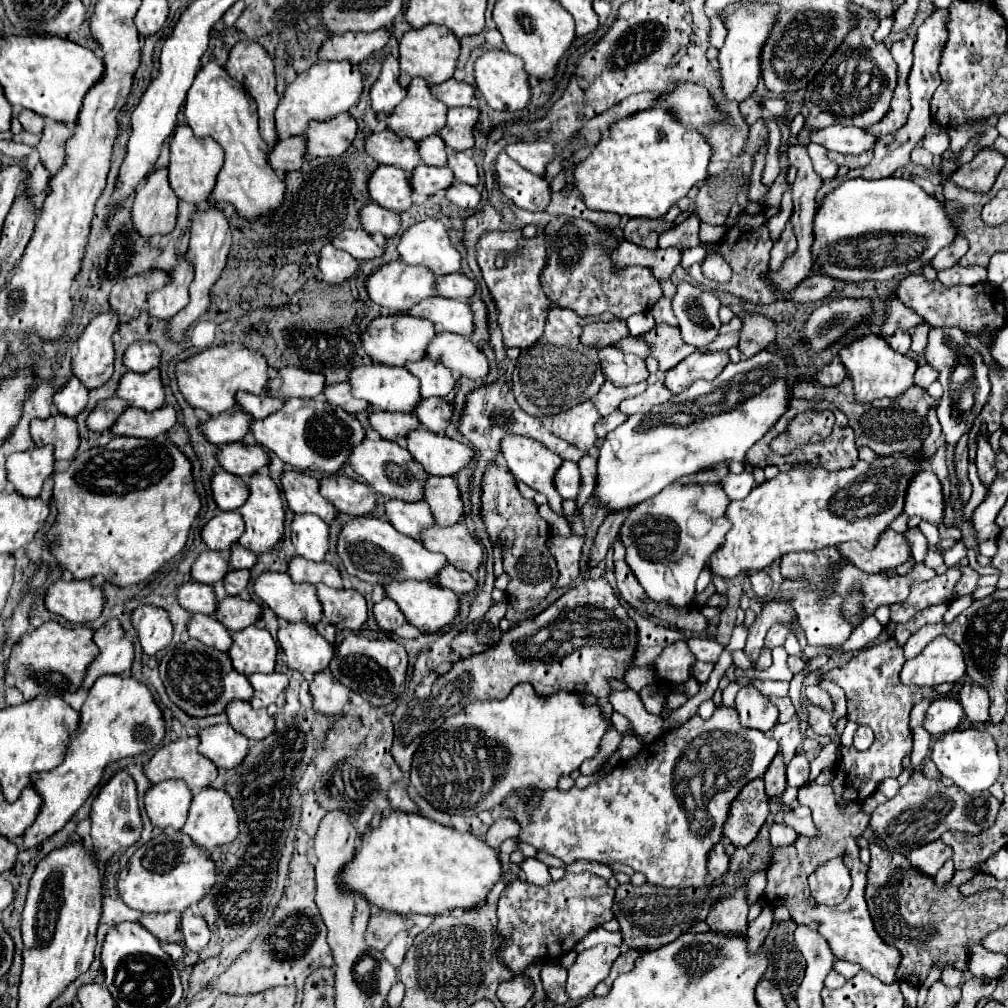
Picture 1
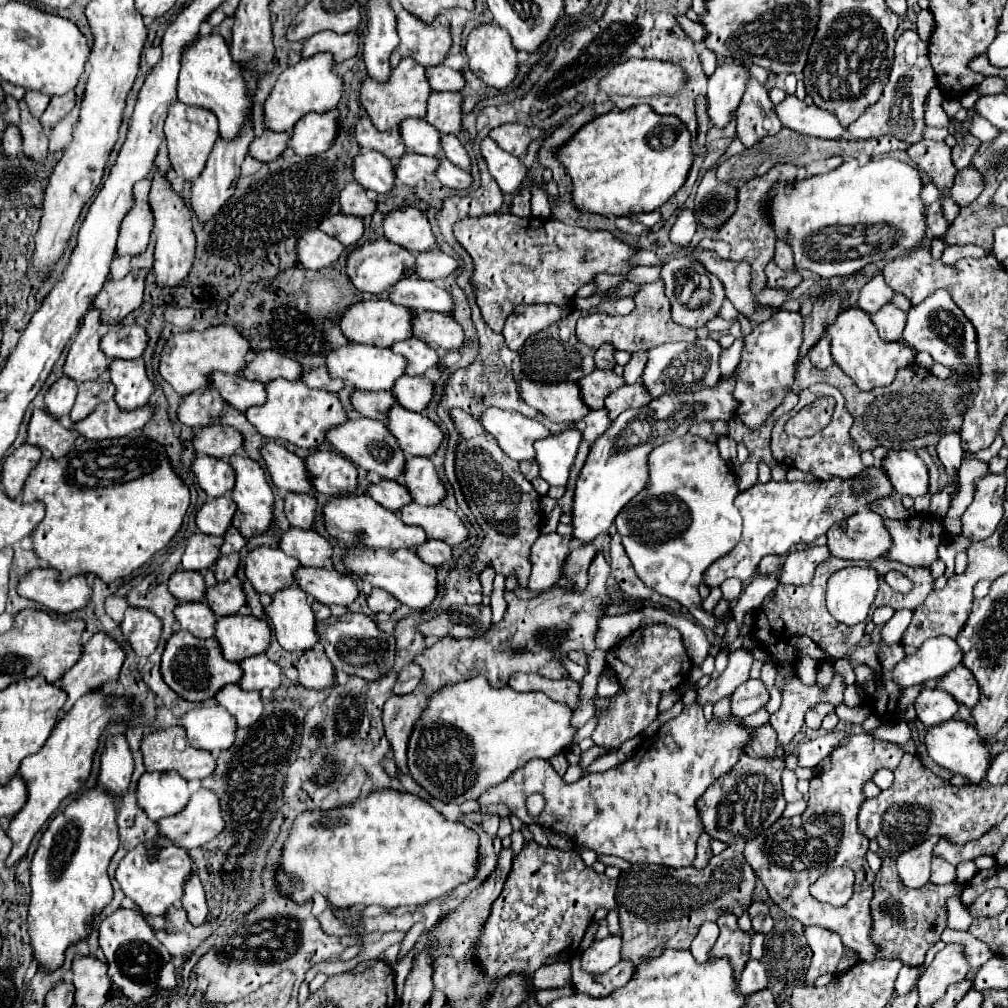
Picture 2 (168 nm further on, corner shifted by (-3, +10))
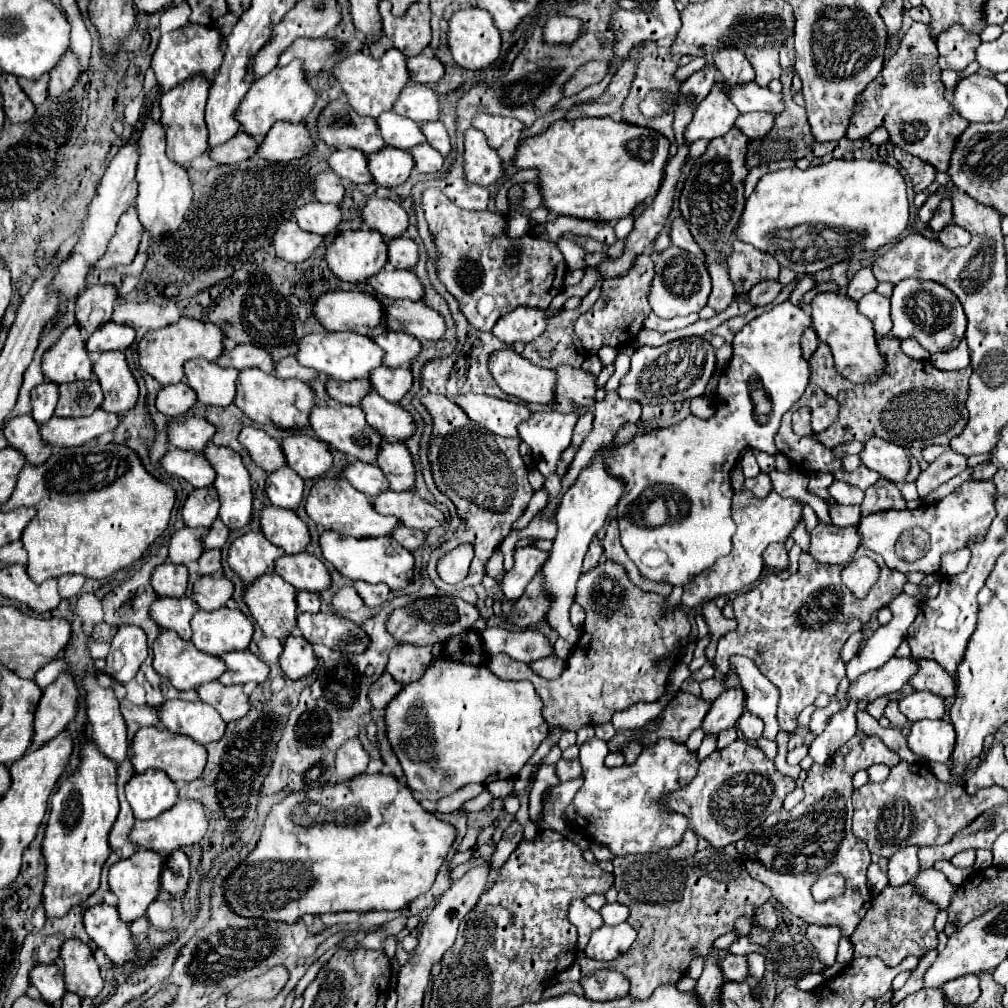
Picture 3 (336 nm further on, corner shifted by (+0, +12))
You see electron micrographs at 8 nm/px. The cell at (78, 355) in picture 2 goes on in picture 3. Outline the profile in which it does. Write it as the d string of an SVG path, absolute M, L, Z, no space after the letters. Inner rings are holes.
M78 324L66 328L62 338L44 354L44 376L56 384L94 378L92 360Z

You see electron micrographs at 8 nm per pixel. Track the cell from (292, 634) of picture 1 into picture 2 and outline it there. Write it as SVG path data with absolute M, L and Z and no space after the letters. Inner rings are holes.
M299 586L275 592L271 604L265 606L265 616L273 624L273 632L281 648L301 654L313 648L319 640L315 632L315 616L307 604L307 594Z

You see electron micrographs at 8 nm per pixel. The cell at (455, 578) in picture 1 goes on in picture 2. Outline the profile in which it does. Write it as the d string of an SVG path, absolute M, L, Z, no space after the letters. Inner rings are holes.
M427 538L419 548L417 548L417 556L431 564L431 566L443 566L451 560L451 546L441 542L441 540L435 540L435 538Z

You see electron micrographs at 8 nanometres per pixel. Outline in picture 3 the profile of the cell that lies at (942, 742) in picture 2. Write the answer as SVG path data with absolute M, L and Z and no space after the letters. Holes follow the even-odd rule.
M920 720L914 722L908 736L908 746L914 754L930 760L930 762L950 762L956 732L954 726L946 720Z

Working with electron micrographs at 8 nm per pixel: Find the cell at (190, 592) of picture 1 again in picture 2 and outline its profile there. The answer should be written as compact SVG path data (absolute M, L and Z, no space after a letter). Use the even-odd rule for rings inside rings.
M175 570L167 582L169 592L179 602L199 602L205 596L205 582L199 572L193 570Z

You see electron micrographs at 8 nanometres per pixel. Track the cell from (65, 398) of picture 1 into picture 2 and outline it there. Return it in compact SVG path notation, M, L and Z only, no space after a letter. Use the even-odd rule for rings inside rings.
M63 376L47 390L45 408L57 420L67 420L75 404L75 396L77 396L77 384L71 378Z

